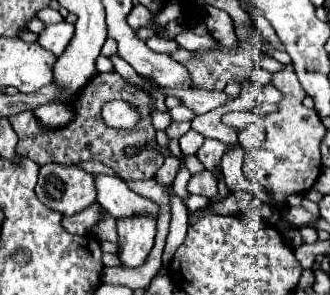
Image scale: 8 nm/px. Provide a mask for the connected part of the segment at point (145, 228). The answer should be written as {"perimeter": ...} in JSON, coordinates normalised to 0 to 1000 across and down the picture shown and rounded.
{"perimeter":[[[455,736],[358,742],[364,905],[382,912],[424,905],[467,831],[467,797],[473,797],[473,749]]]}

